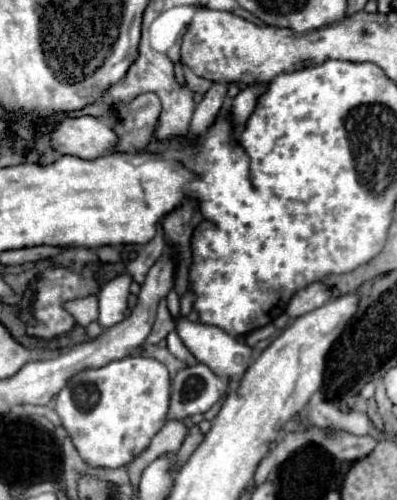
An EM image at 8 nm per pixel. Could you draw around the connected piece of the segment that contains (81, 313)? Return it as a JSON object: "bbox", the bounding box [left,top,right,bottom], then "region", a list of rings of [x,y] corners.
{"bbox":[62,295,98,327],"region":[[[88,295],[88,297],[82,297],[82,299],[72,299],[72,301],[66,301],[62,305],[74,319],[78,325],[86,327],[88,323],[96,321],[98,319],[98,297],[96,295]]]}

